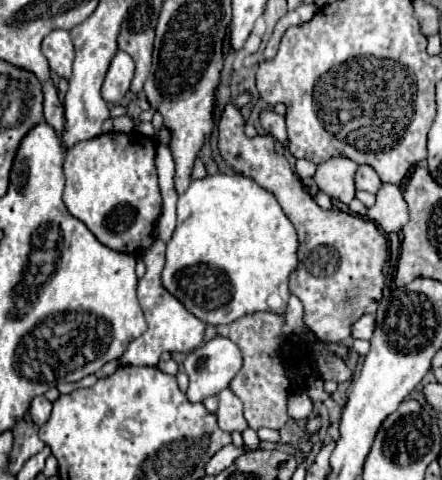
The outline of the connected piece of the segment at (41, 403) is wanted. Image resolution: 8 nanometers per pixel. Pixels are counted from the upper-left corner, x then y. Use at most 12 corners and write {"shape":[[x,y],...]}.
{"shape":[[43,395],[31,401],[31,419],[43,425],[51,415],[51,403]]}

